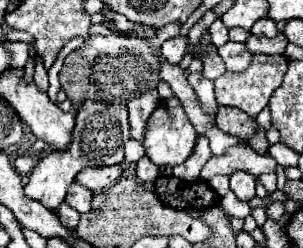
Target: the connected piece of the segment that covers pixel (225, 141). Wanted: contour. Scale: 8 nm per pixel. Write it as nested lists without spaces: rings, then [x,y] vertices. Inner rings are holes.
[[[212,124],[212,128],[208,128],[208,132],[204,136],[210,140],[210,148],[212,148],[214,154],[224,154],[226,148],[230,148],[230,146],[234,146],[234,144],[240,142],[240,140],[234,140],[234,136],[222,134],[216,124]]]

